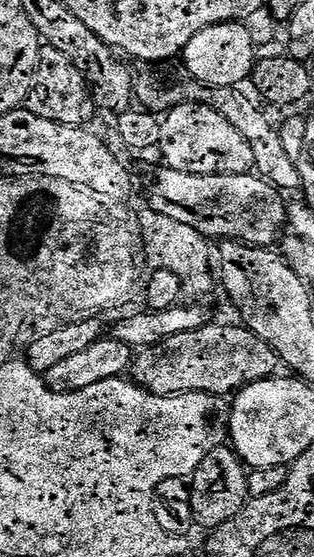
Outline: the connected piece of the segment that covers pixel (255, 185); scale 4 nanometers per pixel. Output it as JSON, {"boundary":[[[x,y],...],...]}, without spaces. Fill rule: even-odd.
{"boundary":[[[159,167],[146,181],[145,204],[152,211],[160,211],[160,215],[168,215],[168,219],[176,219],[176,223],[188,223],[207,239],[218,237],[219,242],[241,241],[244,245],[270,247],[287,228],[288,205],[282,198],[278,189],[253,172],[196,175]]]}

